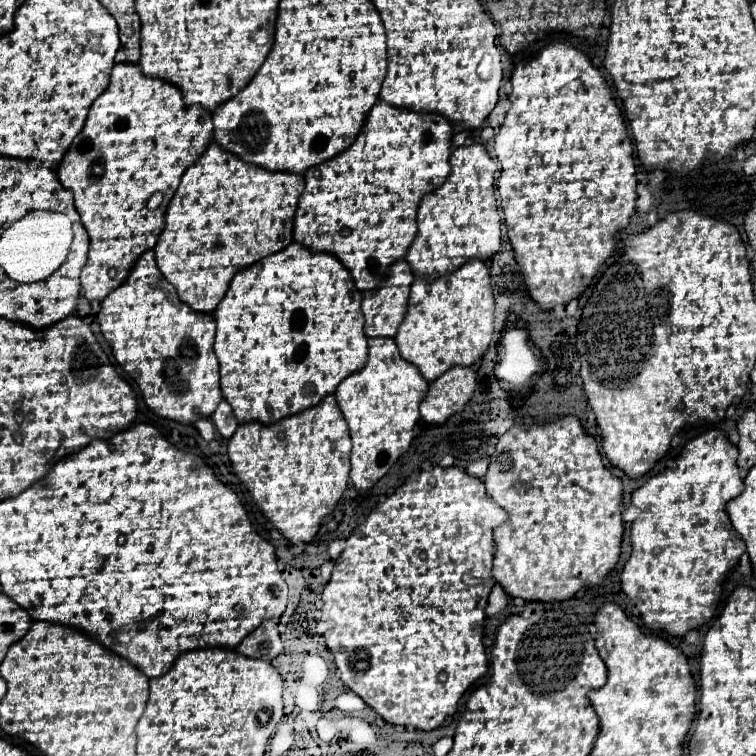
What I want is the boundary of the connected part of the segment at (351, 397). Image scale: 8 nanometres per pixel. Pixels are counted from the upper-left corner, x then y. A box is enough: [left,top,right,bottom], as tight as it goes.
[336,338,428,492]

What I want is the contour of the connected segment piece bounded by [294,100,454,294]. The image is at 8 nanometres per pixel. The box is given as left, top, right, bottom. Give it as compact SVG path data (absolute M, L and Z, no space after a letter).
M378 100L376 106L370 110L370 114L368 114L360 134L356 136L354 144L348 150L344 150L342 154L334 156L330 162L314 166L312 170L308 170L304 174L306 188L304 188L304 194L298 200L298 210L296 210L296 218L294 218L294 240L298 244L302 244L304 248L312 250L312 252L326 252L326 254L336 256L344 264L344 268L350 270L358 292L364 294L364 292L372 292L372 290L380 288L378 282L388 274L388 266L392 266L392 262L398 262L400 258L406 256L406 252L408 252L408 248L410 248L410 244L416 236L416 230L418 230L416 228L416 212L418 212L420 200L424 198L424 194L430 194L432 190L440 188L444 184L446 176L450 174L448 158L450 158L450 150L452 150L452 136L454 136L452 124L448 124L448 120L440 114L422 114L422 112L412 112L412 110L398 110L398 108L392 108L386 102Z

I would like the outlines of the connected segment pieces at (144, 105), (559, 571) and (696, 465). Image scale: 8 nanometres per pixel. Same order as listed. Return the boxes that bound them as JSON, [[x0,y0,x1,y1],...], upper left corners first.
[[58,64,212,302],[484,416,624,602],[622,430,746,638]]

